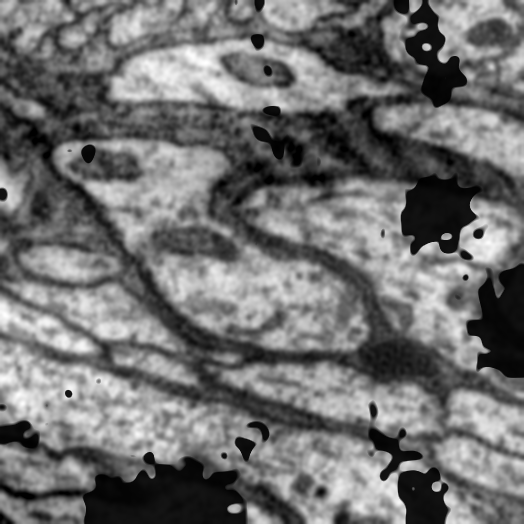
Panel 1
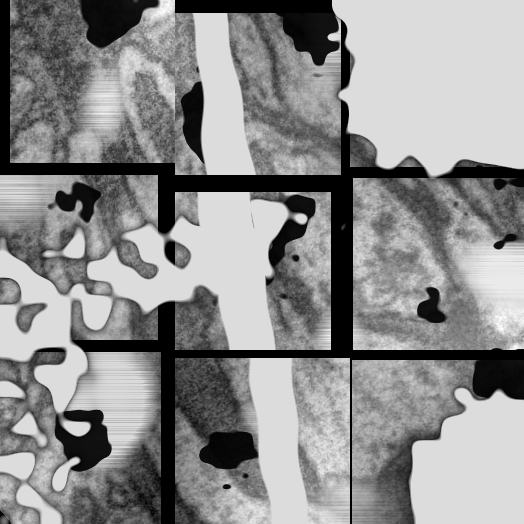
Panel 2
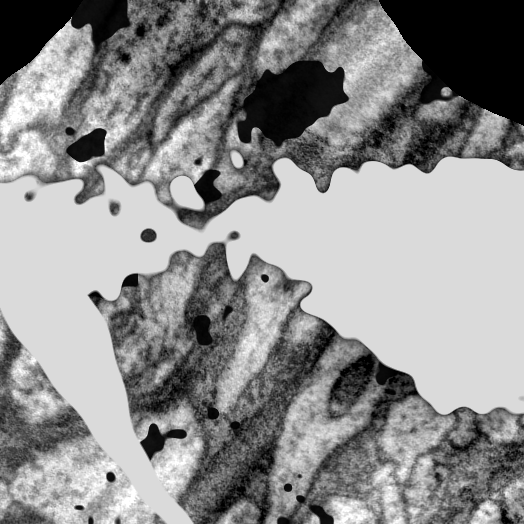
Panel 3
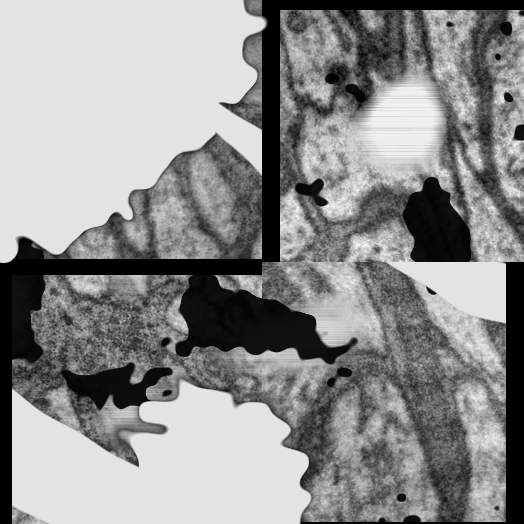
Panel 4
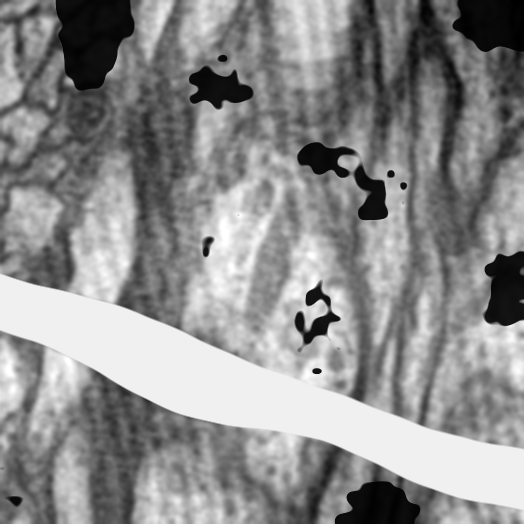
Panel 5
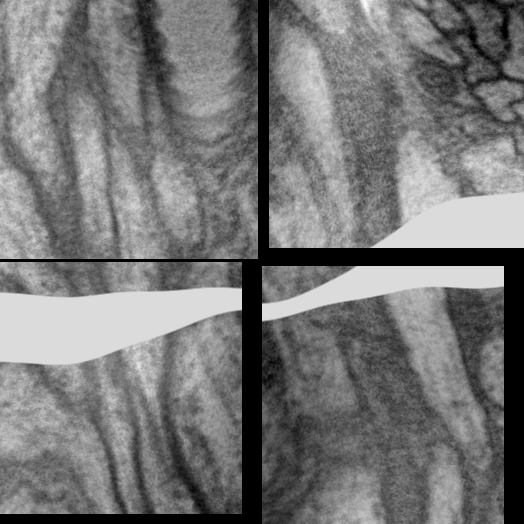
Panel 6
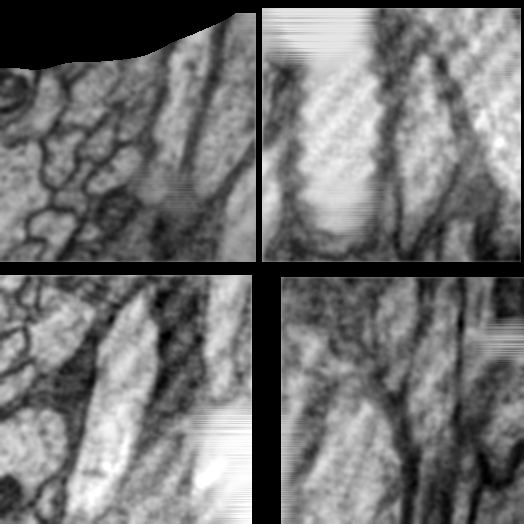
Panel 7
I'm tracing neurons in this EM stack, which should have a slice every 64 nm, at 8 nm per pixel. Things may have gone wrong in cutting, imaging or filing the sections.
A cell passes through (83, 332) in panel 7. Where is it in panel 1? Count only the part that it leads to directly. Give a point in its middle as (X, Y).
(290, 6)

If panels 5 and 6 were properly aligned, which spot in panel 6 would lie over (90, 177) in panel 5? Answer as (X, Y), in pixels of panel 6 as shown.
(433, 131)

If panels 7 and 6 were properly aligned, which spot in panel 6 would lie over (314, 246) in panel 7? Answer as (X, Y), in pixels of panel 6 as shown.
(234, 147)

